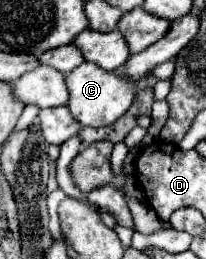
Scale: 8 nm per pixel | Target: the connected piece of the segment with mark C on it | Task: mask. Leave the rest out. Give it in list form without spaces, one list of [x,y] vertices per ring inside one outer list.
[[[92,62],[80,64],[76,70],[72,70],[66,76],[66,84],[70,90],[68,108],[76,120],[80,120],[82,126],[110,126],[120,116],[128,112],[128,108],[134,102],[134,96],[138,92],[138,86],[134,80],[126,80],[120,72],[114,70],[102,70],[100,66]]]

